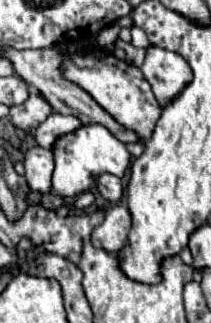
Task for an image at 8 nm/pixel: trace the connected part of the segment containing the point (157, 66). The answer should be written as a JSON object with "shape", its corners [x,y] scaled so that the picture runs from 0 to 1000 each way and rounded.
{"shape":[[[716,139],[668,207],[763,331],[791,331],[915,251],[896,195],[820,158]]]}

